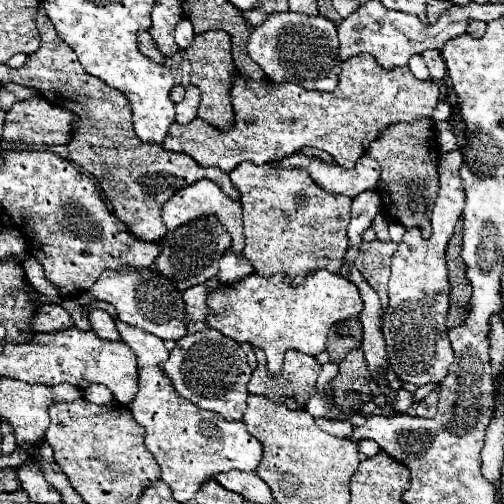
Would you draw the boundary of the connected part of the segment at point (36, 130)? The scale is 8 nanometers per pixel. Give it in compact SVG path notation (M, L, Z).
M30 98L24 102L14 104L6 112L6 122L4 122L4 140L8 144L36 144L36 146L56 146L56 144L68 144L72 140L74 132L74 118L66 108L54 106L44 98Z

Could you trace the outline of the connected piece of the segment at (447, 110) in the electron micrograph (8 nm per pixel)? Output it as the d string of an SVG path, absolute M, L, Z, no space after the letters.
M440 101L434 110L434 114L432 114L432 122L434 122L434 126L436 126L436 124L440 124L440 122L450 120L451 114L451 105L445 101Z

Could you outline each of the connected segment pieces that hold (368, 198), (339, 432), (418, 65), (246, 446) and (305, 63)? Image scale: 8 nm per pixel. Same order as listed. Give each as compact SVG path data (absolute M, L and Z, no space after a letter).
M366 190L352 200L352 218L348 224L348 240L352 246L362 244L362 234L372 226L372 220L378 212L380 196L376 190Z
M316 420L318 426L324 430L324 432L330 432L332 436L338 436L338 438L348 438L352 436L352 428L356 428L352 422L348 420Z
M416 56L416 58L410 60L408 66L410 66L410 70L412 70L412 74L414 74L416 78L430 78L430 72L428 72L428 68L426 68L426 64L424 64L424 58Z
M116 320L116 328L120 338L136 352L140 366L140 390L128 408L134 420L146 430L144 444L156 458L162 470L162 482L168 484L174 498L178 502L192 500L200 486L220 472L256 472L262 456L260 440L256 440L242 422L228 422L214 412L204 412L172 388L168 376L164 376L164 368L160 368L170 352L158 336L140 332L140 328L132 328L120 320Z
M298 12L270 14L262 26L252 28L248 40L250 58L274 82L292 82L306 90L334 90L340 74L340 56L336 56L336 26L324 16L306 16Z

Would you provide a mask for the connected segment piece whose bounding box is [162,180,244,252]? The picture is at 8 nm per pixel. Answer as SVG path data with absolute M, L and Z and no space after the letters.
M198 180L196 184L178 190L176 196L172 196L172 198L162 206L162 220L164 220L166 228L168 228L168 232L172 232L172 230L176 230L176 228L180 228L180 226L196 220L196 218L202 218L202 216L204 216L204 218L216 216L216 218L222 222L222 226L228 230L230 238L232 238L232 246L230 246L230 248L232 248L234 252L242 252L242 250L244 250L242 206L240 206L240 202L232 200L230 196L226 196L216 182L212 182L212 180Z

